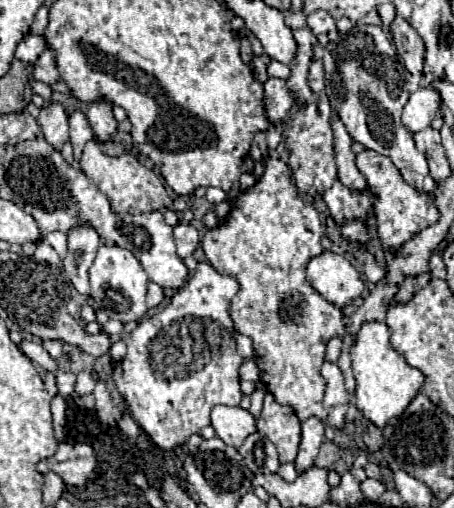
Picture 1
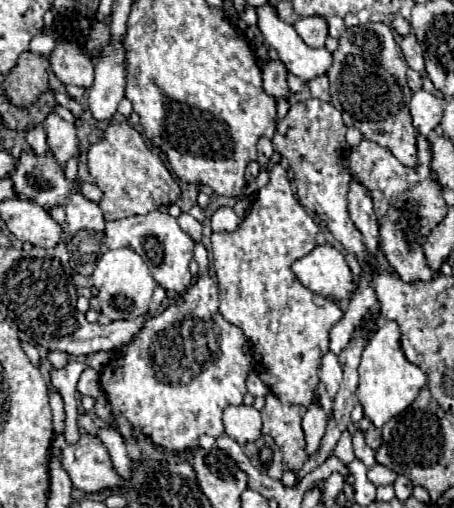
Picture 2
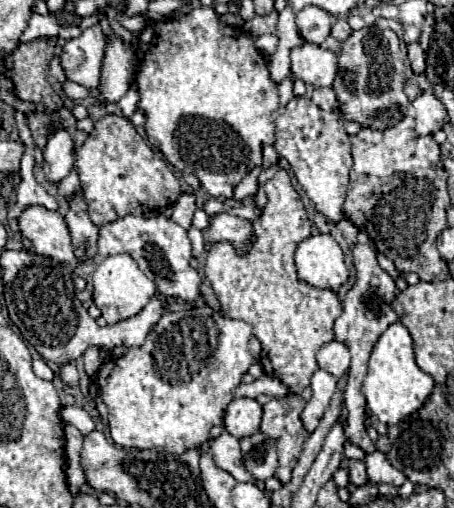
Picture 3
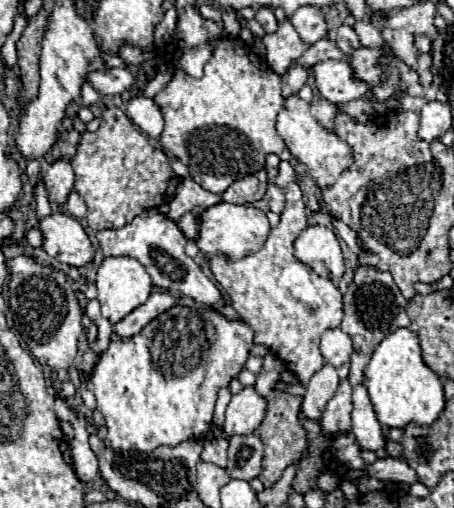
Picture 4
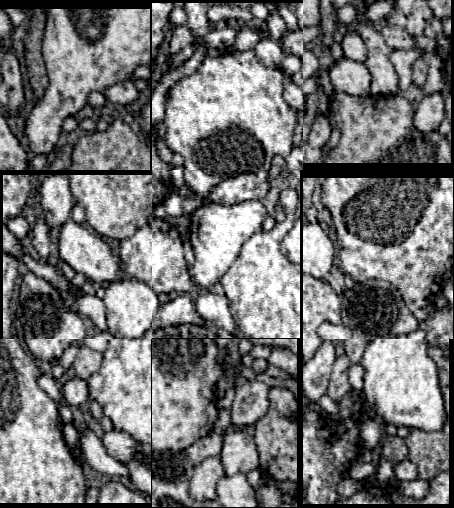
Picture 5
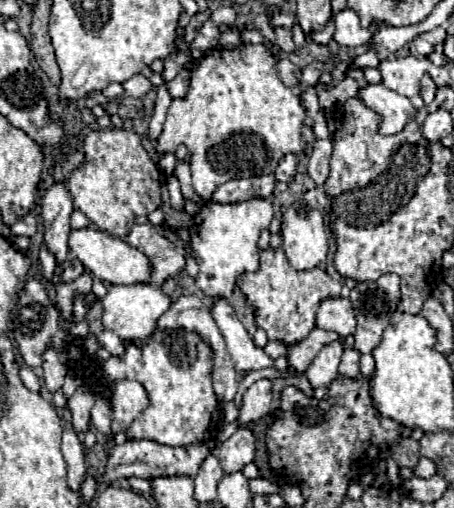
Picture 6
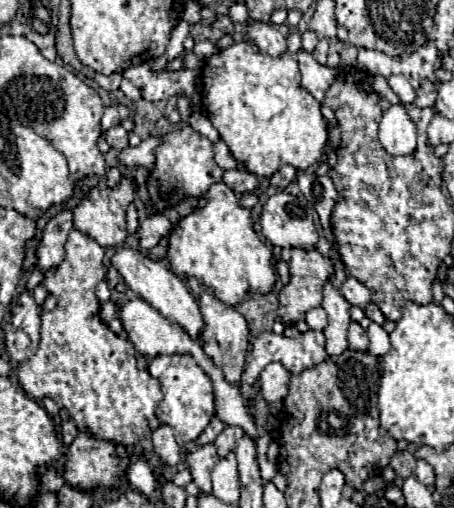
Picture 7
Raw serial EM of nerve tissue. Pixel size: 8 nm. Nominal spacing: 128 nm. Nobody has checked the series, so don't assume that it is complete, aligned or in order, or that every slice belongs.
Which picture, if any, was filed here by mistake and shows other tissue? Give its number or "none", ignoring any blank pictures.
none

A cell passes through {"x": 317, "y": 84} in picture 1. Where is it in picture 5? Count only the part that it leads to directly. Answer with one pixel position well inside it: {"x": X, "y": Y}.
{"x": 321, "y": 134}

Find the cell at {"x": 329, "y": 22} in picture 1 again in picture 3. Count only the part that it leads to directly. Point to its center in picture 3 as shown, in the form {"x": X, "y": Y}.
{"x": 341, "y": 30}

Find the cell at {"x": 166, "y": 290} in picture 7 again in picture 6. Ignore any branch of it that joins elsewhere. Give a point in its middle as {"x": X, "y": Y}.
{"x": 111, "y": 259}

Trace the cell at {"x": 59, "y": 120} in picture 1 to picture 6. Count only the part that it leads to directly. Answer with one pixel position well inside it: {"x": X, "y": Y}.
{"x": 58, "y": 208}

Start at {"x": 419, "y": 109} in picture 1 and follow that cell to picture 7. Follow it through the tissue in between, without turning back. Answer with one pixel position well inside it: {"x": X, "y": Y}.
{"x": 441, "y": 131}

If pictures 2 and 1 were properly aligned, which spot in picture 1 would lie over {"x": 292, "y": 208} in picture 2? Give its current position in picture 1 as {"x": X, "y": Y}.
{"x": 292, "y": 207}

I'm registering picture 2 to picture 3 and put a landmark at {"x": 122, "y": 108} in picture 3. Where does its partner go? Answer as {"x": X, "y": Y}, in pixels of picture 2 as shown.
{"x": 123, "y": 104}

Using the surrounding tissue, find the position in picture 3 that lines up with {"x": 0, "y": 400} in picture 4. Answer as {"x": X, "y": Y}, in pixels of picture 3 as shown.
{"x": 2, "y": 399}

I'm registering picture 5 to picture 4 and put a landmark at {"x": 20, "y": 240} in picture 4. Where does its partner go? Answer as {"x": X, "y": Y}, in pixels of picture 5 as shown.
{"x": 19, "y": 243}

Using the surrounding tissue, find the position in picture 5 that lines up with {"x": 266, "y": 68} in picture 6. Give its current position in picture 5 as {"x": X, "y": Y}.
{"x": 266, "y": 71}

